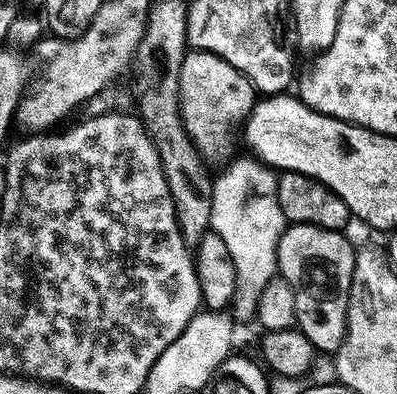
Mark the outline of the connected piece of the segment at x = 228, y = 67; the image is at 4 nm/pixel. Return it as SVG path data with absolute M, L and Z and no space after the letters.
M209 49L187 53L176 77L178 102L182 105L181 129L193 142L198 157L210 162L229 163L243 133L246 119L254 111L256 91L246 75Z

